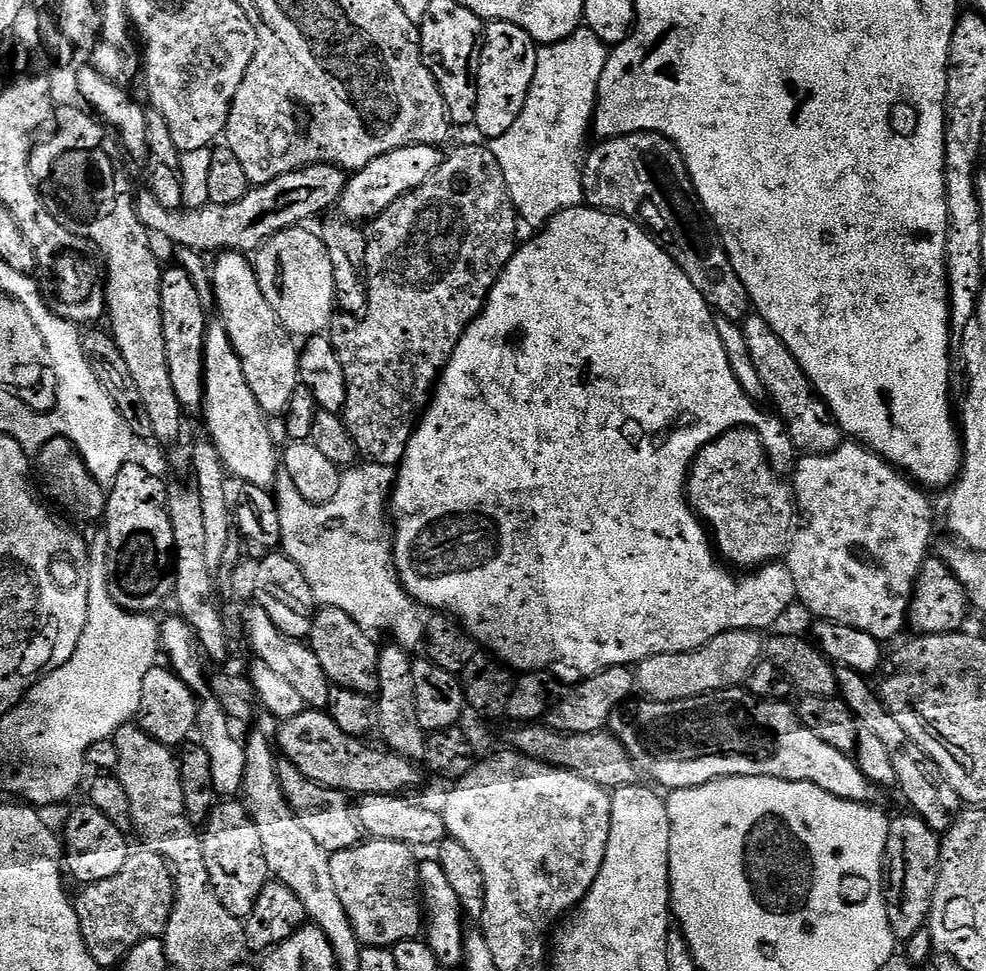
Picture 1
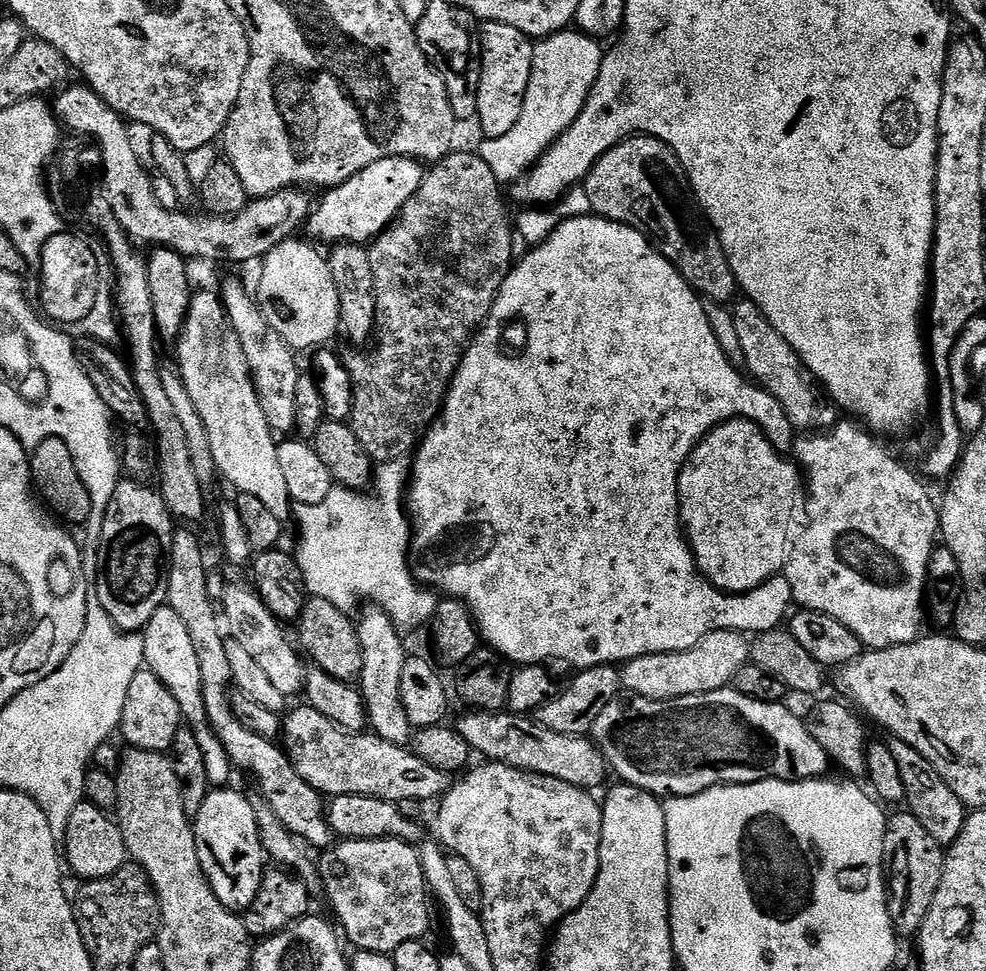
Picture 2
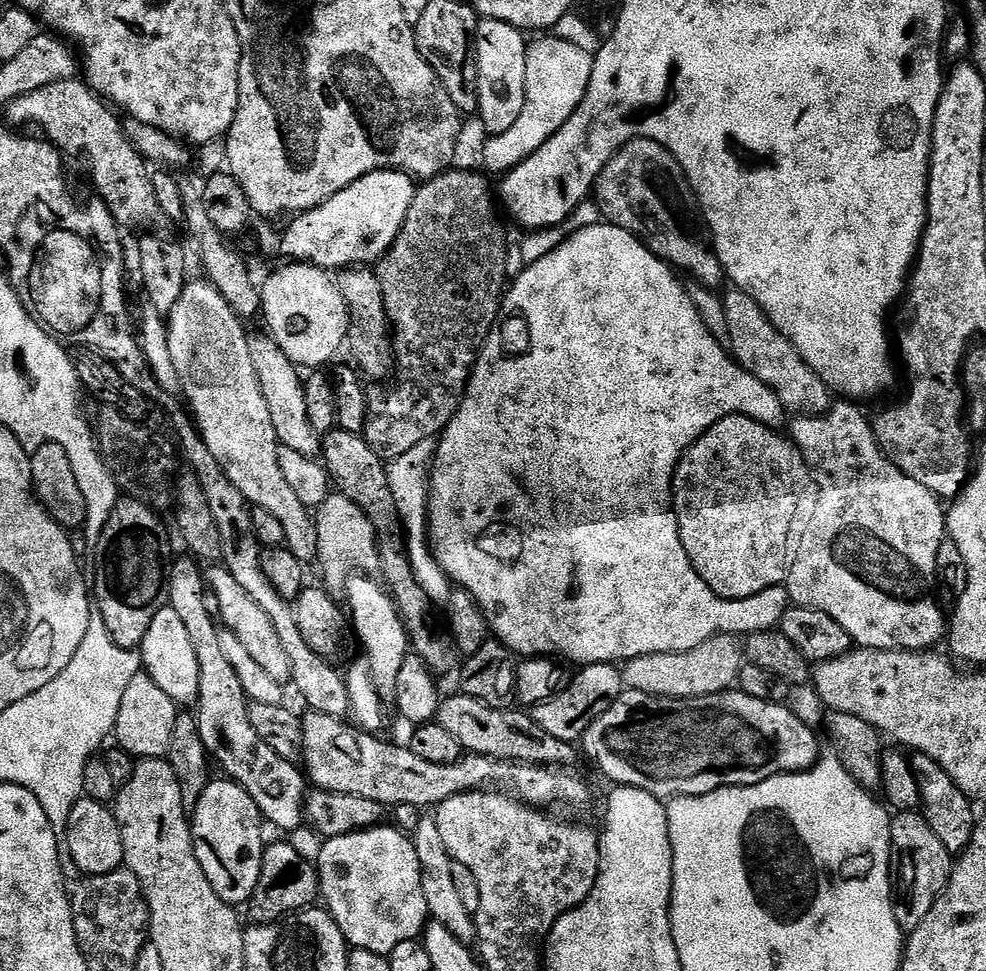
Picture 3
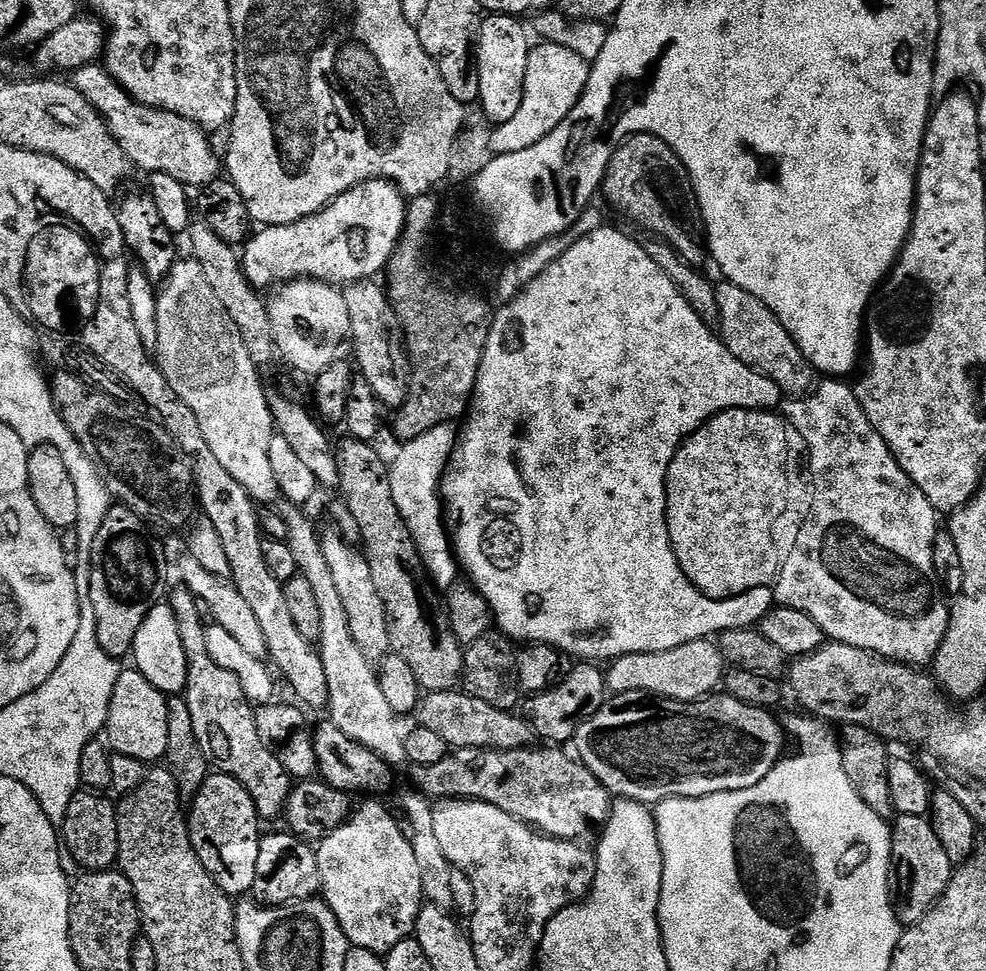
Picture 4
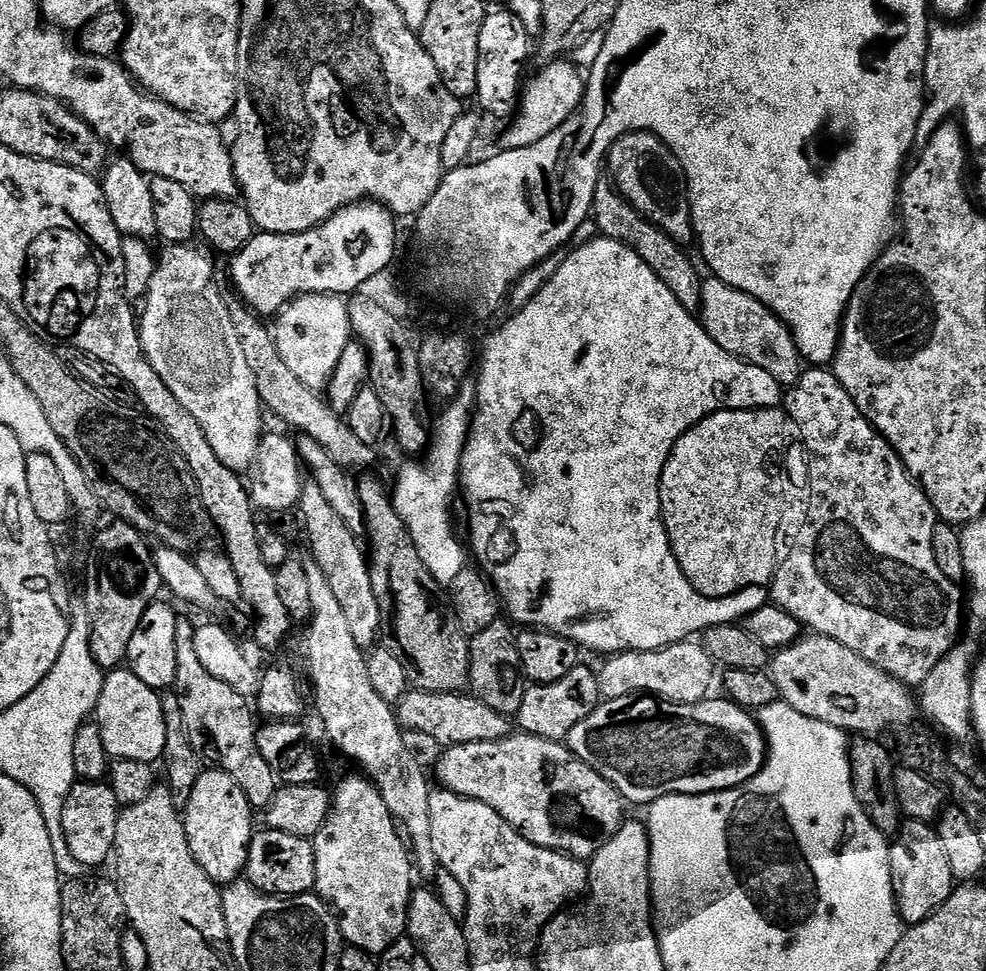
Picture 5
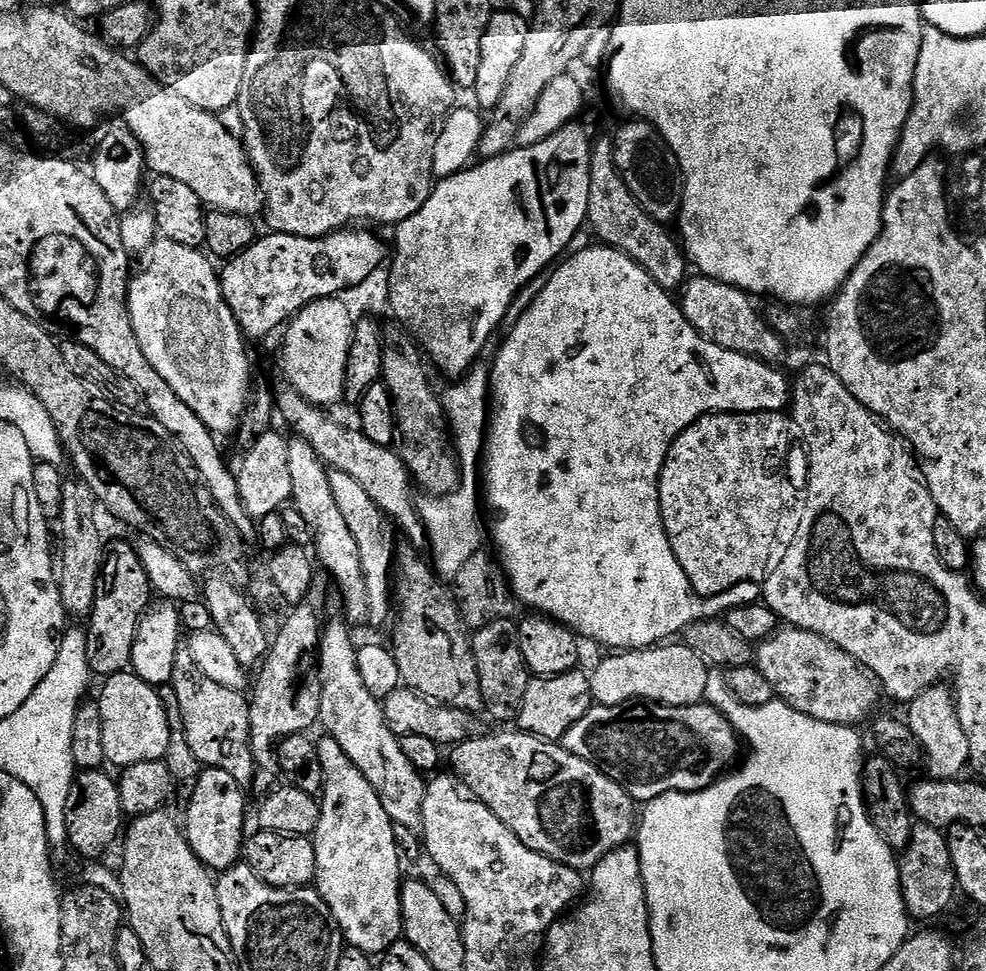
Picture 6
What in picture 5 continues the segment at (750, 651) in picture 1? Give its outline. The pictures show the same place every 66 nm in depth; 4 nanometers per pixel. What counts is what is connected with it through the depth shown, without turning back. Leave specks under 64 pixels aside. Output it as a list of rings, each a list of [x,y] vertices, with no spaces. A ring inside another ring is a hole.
[[[685,642],[672,644],[668,648],[659,648],[653,652],[618,652],[607,657],[608,660],[598,668],[600,677],[600,695],[604,700],[626,698],[637,694],[659,696],[661,700],[669,700],[672,704],[696,704],[705,699],[712,688],[712,679],[718,671],[717,665],[710,658],[703,643]]]

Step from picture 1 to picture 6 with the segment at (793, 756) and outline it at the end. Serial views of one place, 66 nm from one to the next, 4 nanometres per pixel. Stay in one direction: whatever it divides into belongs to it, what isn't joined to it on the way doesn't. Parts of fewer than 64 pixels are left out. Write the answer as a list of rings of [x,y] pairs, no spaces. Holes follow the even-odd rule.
[[[633,702],[618,706],[596,704],[568,732],[566,747],[578,758],[600,768],[637,802],[647,802],[667,792],[700,792],[715,784],[737,763],[742,741],[734,725],[711,704],[701,702],[675,708],[669,704]]]

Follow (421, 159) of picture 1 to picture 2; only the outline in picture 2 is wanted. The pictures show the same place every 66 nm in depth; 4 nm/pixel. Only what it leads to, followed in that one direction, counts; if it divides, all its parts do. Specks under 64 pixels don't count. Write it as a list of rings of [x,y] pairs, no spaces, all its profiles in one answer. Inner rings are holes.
[[[410,156],[382,158],[382,162],[374,162],[370,166],[366,166],[366,170],[354,174],[346,182],[327,189],[321,195],[324,197],[318,200],[318,203],[312,209],[311,216],[306,221],[306,232],[309,232],[307,235],[316,242],[324,239],[328,246],[338,244],[367,245],[388,229],[389,224],[395,220],[396,215],[402,210],[402,206],[406,206],[406,202],[410,202],[410,198],[418,190],[418,186],[422,186],[425,175],[425,165],[419,160],[413,160]]]

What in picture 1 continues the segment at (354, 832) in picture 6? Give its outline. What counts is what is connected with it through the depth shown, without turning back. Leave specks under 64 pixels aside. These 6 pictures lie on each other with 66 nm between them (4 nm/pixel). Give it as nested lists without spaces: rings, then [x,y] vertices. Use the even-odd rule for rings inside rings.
[[[374,839],[350,850],[331,853],[334,890],[338,890],[338,899],[346,908],[361,945],[391,949],[403,940],[414,940],[421,935],[420,864],[415,855],[409,845]]]

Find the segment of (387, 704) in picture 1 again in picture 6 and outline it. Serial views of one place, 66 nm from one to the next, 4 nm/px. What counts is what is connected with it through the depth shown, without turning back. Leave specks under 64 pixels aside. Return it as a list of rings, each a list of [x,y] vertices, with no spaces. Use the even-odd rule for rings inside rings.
[[[299,438],[288,440],[286,455],[290,461],[290,504],[298,510],[298,514],[302,514],[306,526],[310,526],[315,559],[319,567],[321,564],[325,568],[323,571],[330,577],[335,591],[336,588],[340,591],[340,600],[344,603],[345,614],[348,615],[347,623],[352,626],[364,623],[367,625],[370,620],[370,598],[366,590],[366,578],[362,574],[362,561],[358,559],[358,542],[354,542],[351,531],[338,510],[334,493],[330,490],[329,469],[314,450],[314,446]]]

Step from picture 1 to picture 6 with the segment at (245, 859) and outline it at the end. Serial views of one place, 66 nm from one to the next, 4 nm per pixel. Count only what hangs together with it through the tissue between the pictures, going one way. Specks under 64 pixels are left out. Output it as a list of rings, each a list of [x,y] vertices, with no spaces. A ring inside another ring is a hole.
[[[205,767],[189,793],[186,820],[182,822],[188,845],[195,855],[205,864],[205,867],[214,872],[225,872],[236,866],[242,856],[243,845],[246,838],[243,833],[246,824],[246,800],[243,794],[243,785],[236,778],[231,777],[226,770]]]

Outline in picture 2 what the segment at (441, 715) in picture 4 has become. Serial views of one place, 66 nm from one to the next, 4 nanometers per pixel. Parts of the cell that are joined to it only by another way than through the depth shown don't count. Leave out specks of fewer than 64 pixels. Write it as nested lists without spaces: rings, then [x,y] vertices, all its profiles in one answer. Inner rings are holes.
[[[468,710],[465,713],[458,723],[458,730],[472,747],[473,753],[480,755],[481,752],[485,761],[505,764],[523,772],[533,772],[535,776],[549,776],[585,790],[596,790],[610,776],[606,758],[596,747],[595,740],[588,736],[554,734],[554,730],[546,730],[546,726],[537,724],[535,719],[507,710]]]

